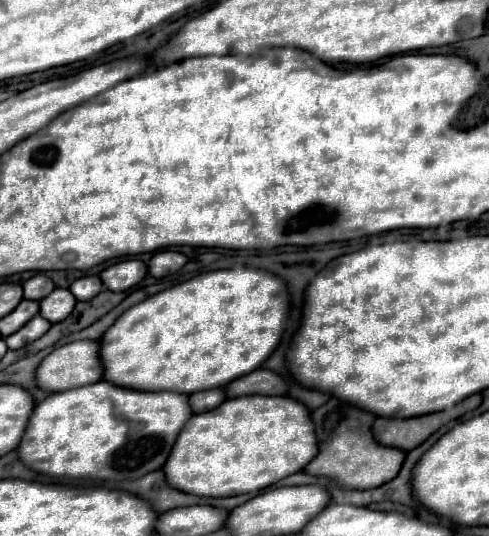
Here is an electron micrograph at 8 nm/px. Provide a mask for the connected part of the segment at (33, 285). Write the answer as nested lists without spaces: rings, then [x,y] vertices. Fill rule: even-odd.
[[[35,275],[31,279],[27,279],[23,283],[23,299],[33,299],[33,301],[41,301],[45,299],[45,295],[49,295],[55,289],[53,281],[45,275]]]

